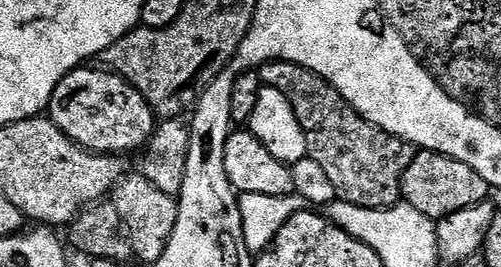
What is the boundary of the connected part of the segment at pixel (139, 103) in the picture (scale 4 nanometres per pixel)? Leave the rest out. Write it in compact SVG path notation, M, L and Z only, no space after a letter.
M79 67L73 69L69 75L63 79L52 91L52 99L48 106L48 116L54 122L54 126L68 139L72 139L84 149L89 149L92 153L104 153L107 155L127 155L133 149L141 150L150 140L154 133L156 124L156 114L150 105L131 87L123 77L117 77L105 67L90 69L94 67Z

